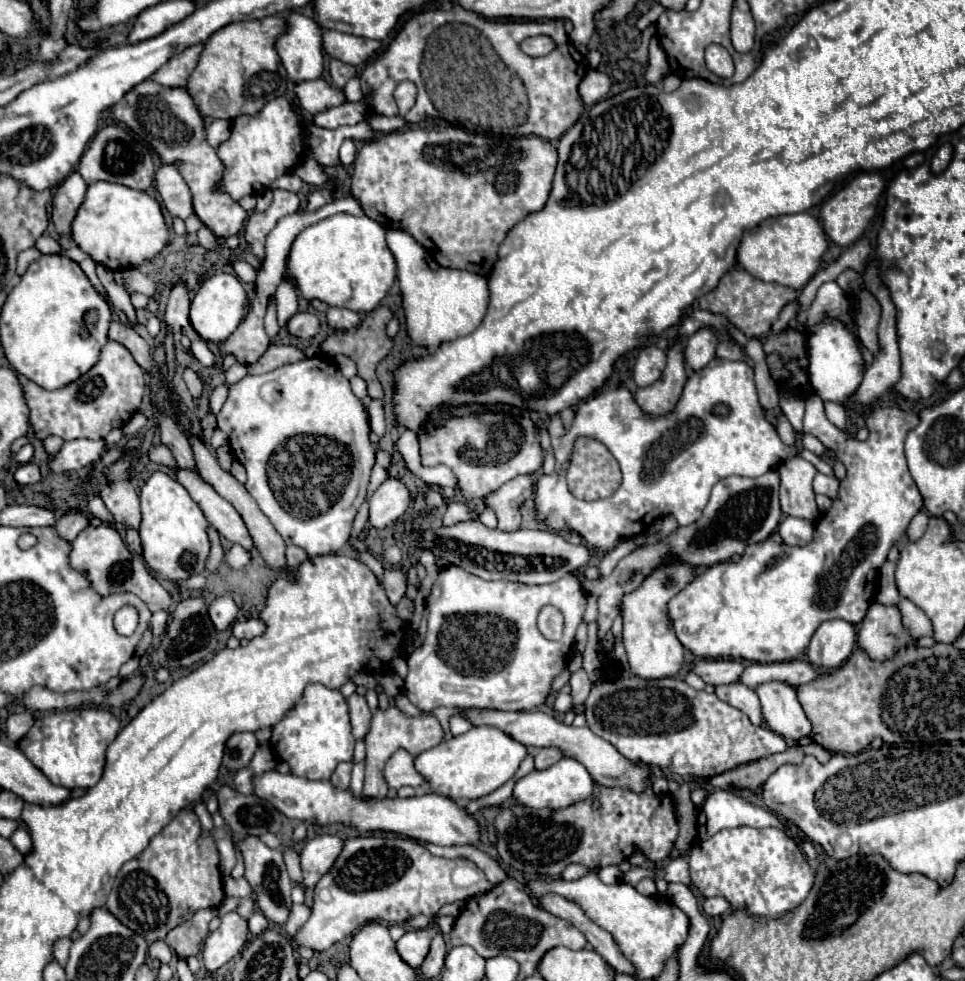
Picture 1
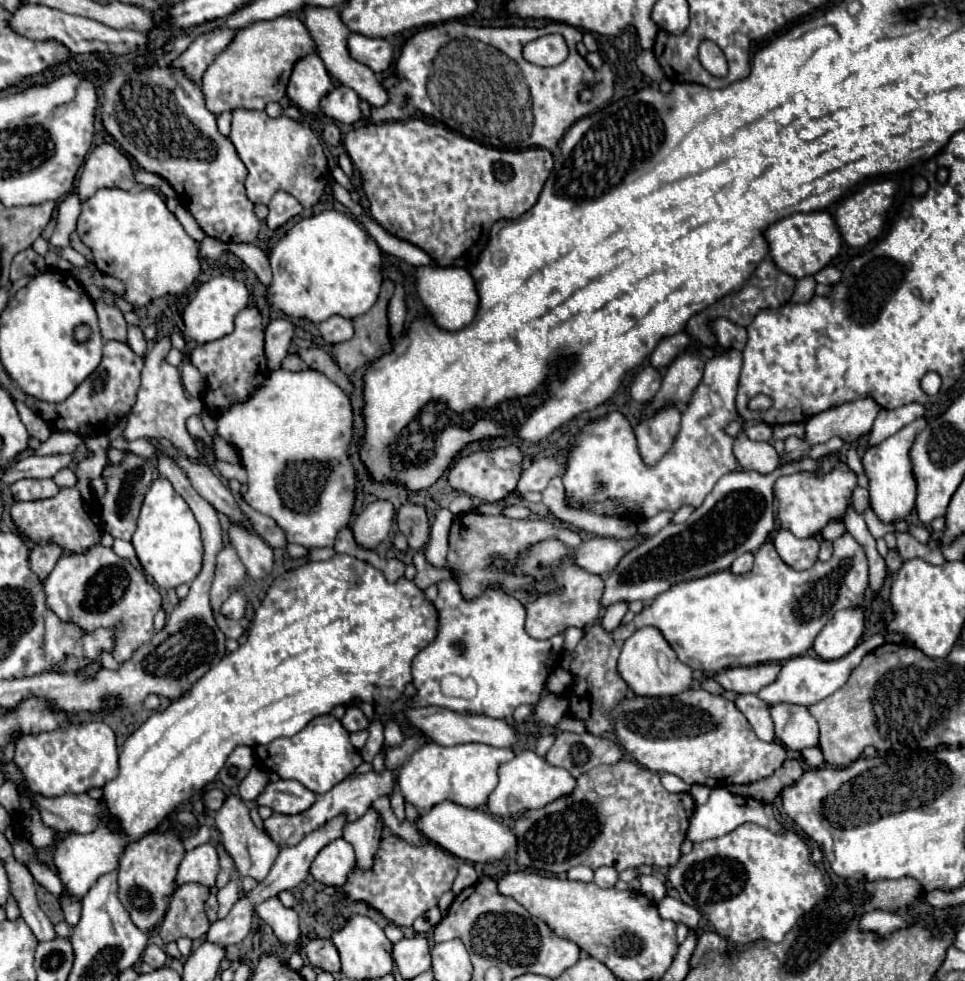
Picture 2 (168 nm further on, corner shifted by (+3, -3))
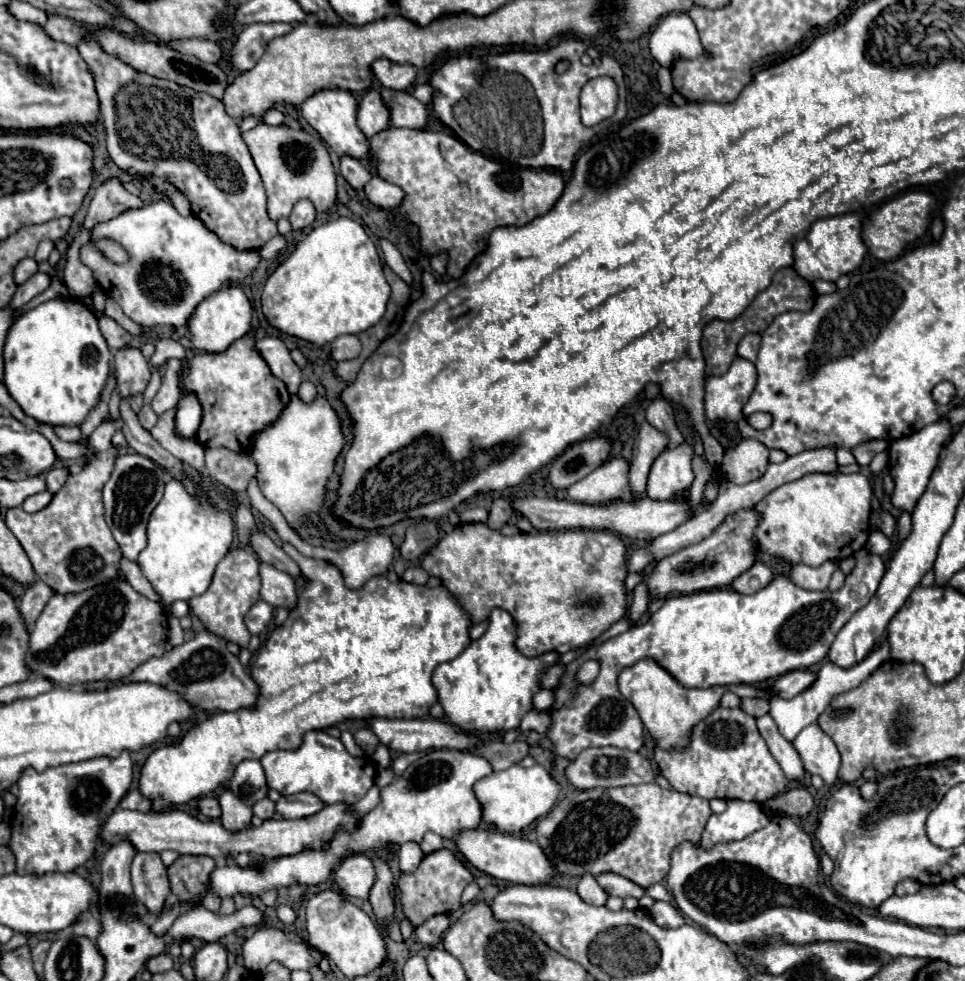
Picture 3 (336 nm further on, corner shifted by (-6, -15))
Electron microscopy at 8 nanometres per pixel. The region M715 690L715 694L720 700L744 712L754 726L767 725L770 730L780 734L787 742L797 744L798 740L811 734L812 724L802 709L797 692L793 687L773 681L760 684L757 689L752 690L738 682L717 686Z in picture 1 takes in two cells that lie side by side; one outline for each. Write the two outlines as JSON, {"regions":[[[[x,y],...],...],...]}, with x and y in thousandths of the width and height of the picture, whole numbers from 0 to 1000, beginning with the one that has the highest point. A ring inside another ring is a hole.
{"regions":[[[[801,694],[788,697],[782,705],[788,713],[793,739],[798,744],[821,758],[839,750],[841,738],[827,715],[824,701]]],[[[768,695],[742,700],[742,709],[756,720],[771,726],[781,740],[793,739],[788,713],[782,703],[774,701]]]]}

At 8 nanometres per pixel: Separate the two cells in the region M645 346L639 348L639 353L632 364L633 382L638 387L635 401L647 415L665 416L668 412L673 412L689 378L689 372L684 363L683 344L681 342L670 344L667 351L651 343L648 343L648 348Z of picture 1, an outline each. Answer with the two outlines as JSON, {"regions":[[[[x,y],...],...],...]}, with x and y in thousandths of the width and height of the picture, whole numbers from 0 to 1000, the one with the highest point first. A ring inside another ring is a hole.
{"regions":[[[[694,351],[691,356],[691,371],[681,390],[660,396],[658,409],[661,415],[674,424],[689,424],[703,412],[714,379],[709,370],[708,351]]],[[[672,350],[672,355],[668,353],[662,355],[662,360],[655,371],[656,389],[663,396],[681,390],[691,371],[691,358],[675,350]]]]}

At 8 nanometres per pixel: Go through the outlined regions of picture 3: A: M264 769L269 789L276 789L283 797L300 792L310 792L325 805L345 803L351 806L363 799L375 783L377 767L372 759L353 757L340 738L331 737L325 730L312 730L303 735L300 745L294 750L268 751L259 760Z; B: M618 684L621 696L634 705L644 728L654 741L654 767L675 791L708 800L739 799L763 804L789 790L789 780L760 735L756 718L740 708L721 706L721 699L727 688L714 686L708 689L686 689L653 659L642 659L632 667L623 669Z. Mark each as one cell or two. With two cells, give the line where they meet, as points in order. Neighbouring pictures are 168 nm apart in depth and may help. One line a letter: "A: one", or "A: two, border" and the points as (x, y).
A: one
B: two, border (720, 706), (692, 728), (690, 741), (682, 750), (655, 747)

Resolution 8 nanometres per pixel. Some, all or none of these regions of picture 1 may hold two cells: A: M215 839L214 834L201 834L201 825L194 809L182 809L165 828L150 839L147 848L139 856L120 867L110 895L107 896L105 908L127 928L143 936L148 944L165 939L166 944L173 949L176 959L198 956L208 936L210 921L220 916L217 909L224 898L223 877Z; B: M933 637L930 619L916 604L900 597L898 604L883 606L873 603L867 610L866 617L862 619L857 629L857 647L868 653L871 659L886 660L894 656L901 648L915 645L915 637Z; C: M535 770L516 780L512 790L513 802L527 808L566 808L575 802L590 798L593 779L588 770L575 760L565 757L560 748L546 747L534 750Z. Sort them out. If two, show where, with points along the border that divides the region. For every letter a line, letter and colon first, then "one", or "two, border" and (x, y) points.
A: two, border (217, 908), (199, 908), (188, 919), (176, 925), (165, 938)
B: two, border (895, 605), (899, 612), (901, 624), (914, 637)
C: two, border (564, 757), (546, 767), (535, 769)

